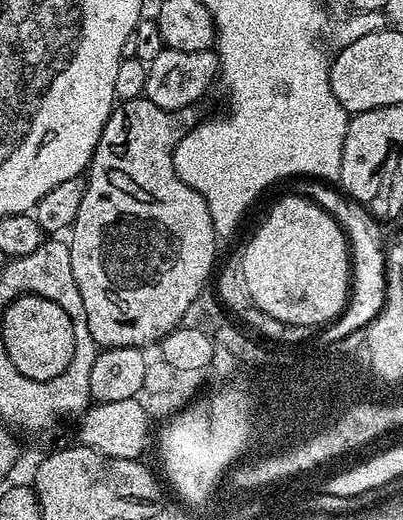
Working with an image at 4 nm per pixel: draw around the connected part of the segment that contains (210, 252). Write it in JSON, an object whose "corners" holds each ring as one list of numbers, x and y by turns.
{"corners":[[145,98,139,100,121,100,115,105,110,114,110,118,106,122,106,126,102,130,102,138,98,138,98,146,94,150,92,155,92,161,88,163,86,169,86,179,84,182,84,193,82,194,82,206,78,209,78,218,74,218,70,229,70,237,67,241,68,249,70,250,70,270,74,270,74,281,77,283,78,290,81,291,83,309,86,310,86,321,89,323,90,336,93,339,93,342,99,346,101,349,106,348,144,348,149,346,148,344,155,345,157,342,164,339,165,334,168,332,174,331,181,323,180,320,188,311,199,301,200,293,205,291,206,285,204,284,210,277,213,275,214,269,217,267,216,264,216,243,218,243,218,237,216,231,214,230,214,222,210,218,210,210,206,210,206,202,202,198,202,194,198,194,198,190,190,190,190,186,186,186,186,182,182,182,182,178,178,178,178,174,174,170,174,150,176,149,176,143,180,140,180,124,176,124,176,120,172,120,172,116,164,116,166,109,163,109,160,106,156,106,154,102,150,102]]}

